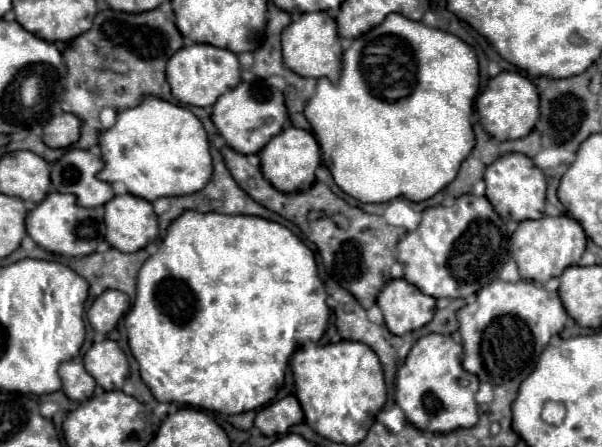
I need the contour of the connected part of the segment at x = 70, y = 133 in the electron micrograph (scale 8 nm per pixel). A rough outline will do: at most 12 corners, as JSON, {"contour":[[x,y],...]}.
{"contour":[[53,116],[43,128],[49,148],[69,148],[79,140],[81,120]]}

